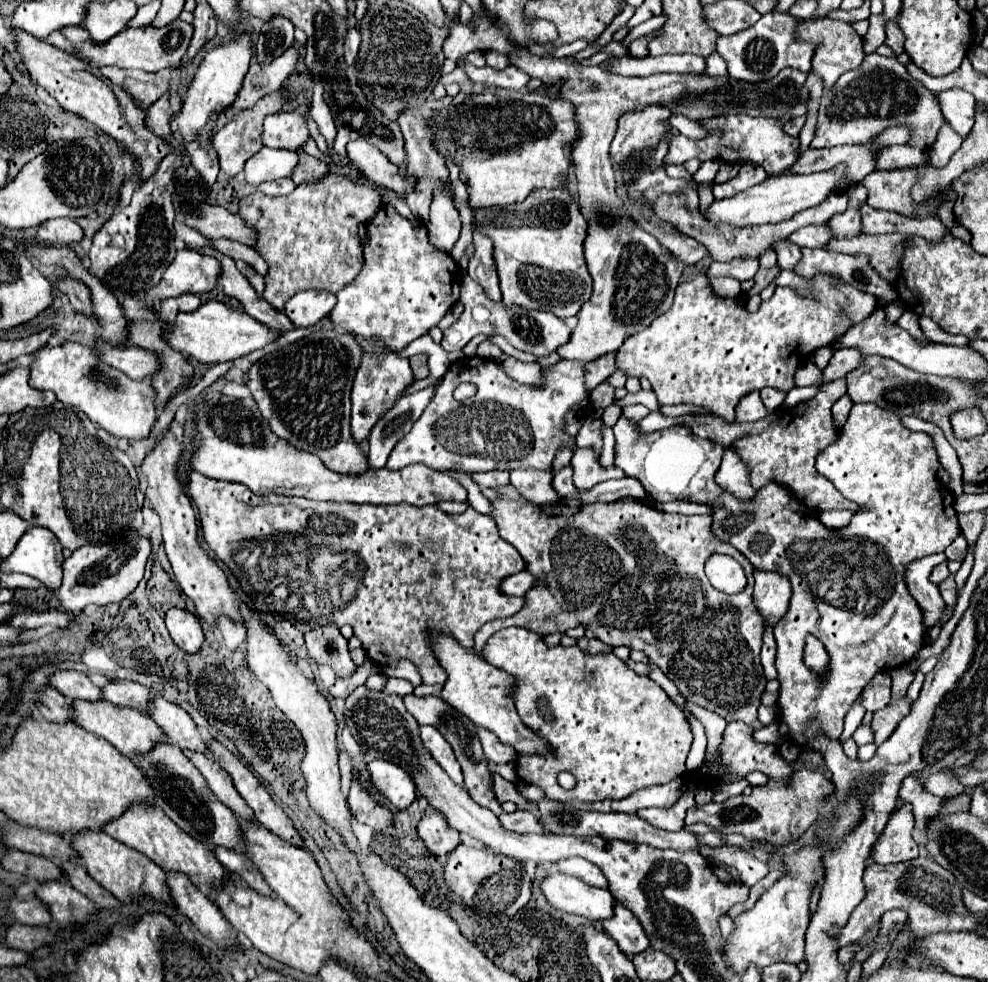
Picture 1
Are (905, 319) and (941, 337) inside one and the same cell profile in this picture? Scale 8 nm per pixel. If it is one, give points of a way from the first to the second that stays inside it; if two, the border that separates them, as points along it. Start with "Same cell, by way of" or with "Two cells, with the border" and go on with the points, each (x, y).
Two cells, with the border (919, 317), (919, 325), (921, 327), (921, 330), (923, 331), (923, 334), (925, 334), (925, 337), (927, 338), (927, 340), (929, 340), (929, 342)

